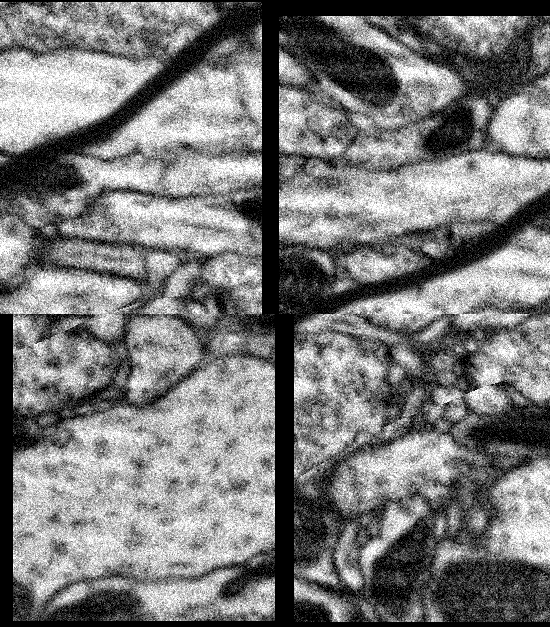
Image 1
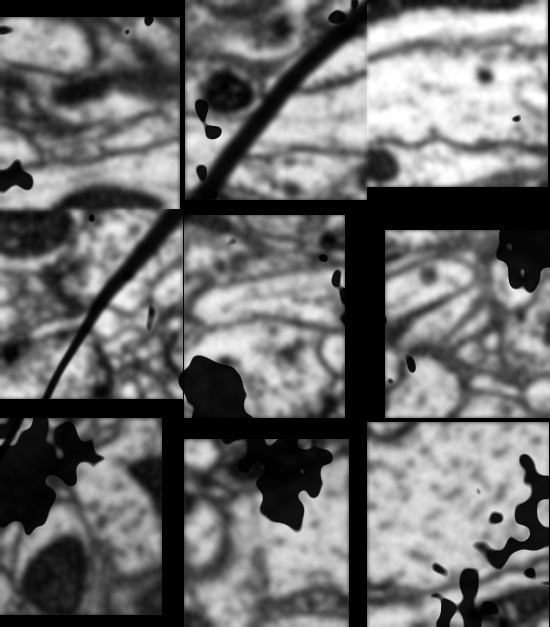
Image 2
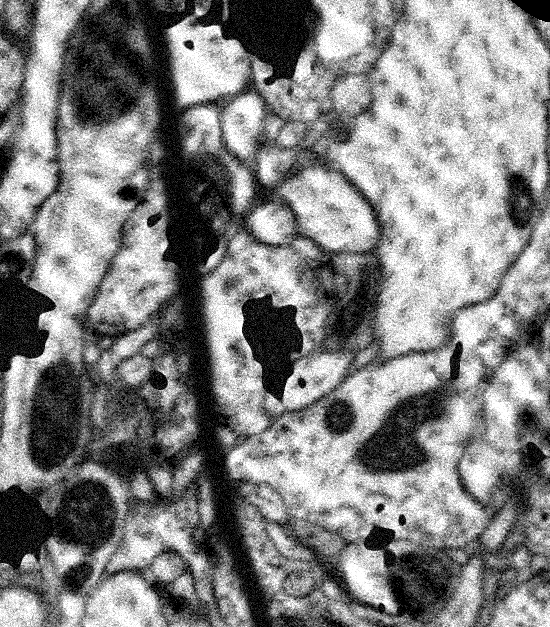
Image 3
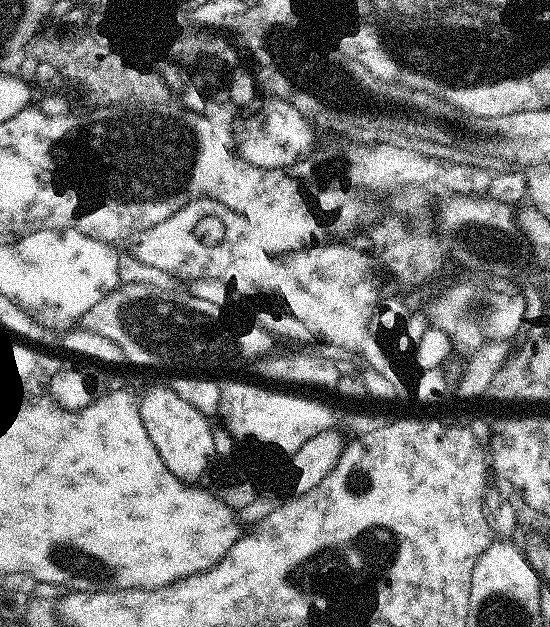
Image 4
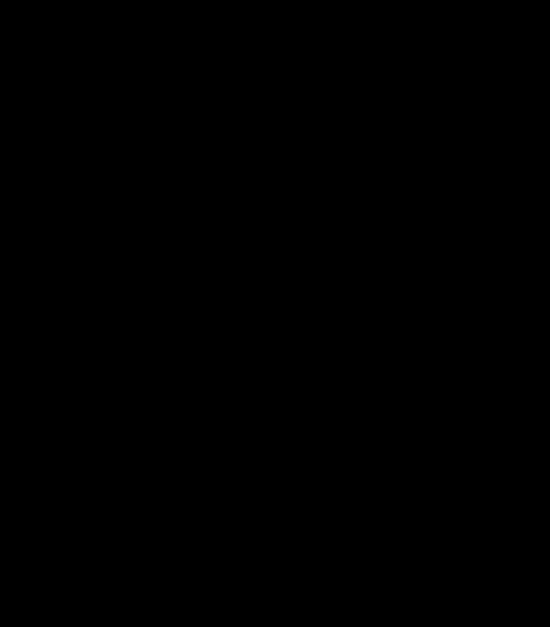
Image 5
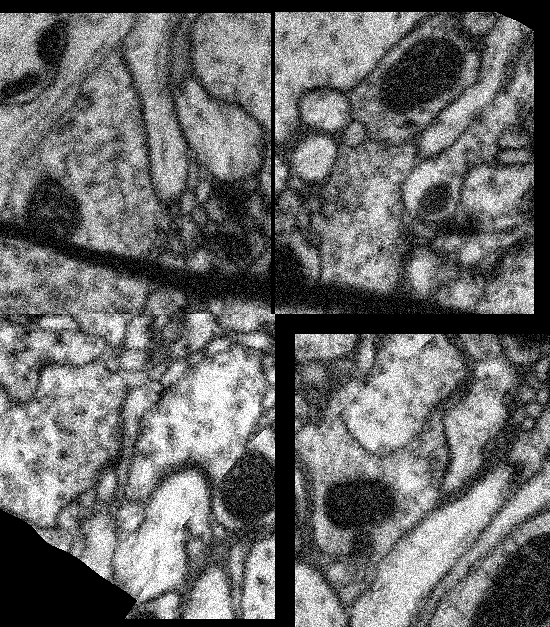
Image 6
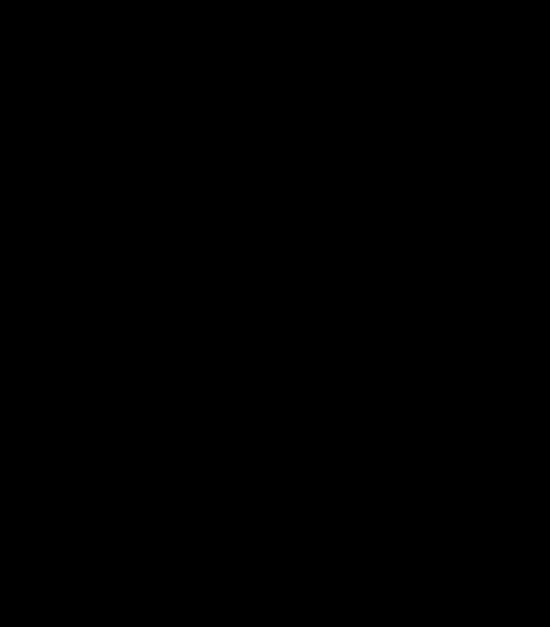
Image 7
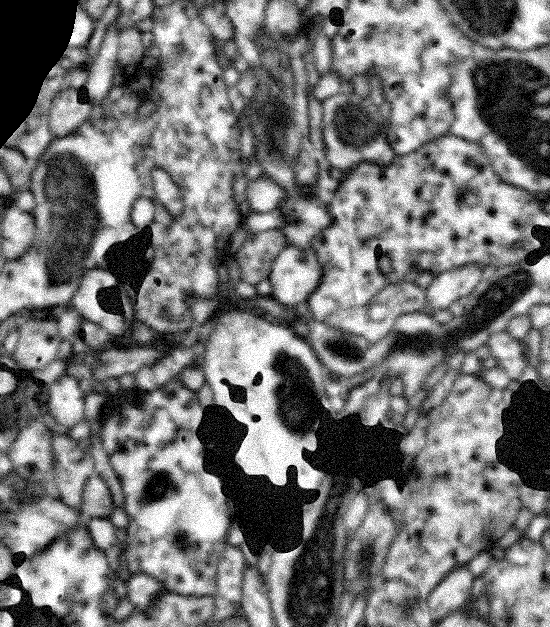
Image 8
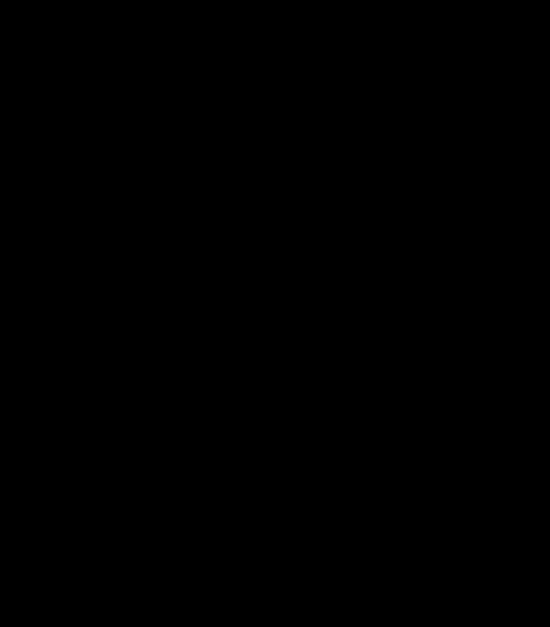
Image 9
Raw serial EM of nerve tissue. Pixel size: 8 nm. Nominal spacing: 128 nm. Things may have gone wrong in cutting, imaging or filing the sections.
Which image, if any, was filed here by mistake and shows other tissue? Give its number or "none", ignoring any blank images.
8

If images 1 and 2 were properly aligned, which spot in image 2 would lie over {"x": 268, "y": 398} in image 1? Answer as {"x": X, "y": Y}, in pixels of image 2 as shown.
{"x": 512, "y": 428}

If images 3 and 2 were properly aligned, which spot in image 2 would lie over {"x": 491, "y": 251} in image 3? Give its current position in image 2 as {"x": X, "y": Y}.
{"x": 416, "y": 555}

